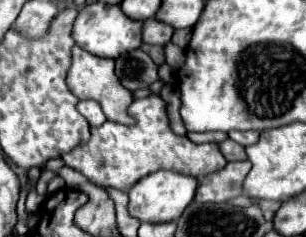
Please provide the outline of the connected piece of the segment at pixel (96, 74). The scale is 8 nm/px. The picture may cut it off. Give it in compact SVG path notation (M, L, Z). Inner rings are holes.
M75 46L73 48L73 64L71 64L69 74L67 74L67 86L79 100L99 102L107 120L119 122L119 124L125 124L125 126L133 126L135 120L127 112L127 106L133 102L133 94L127 88L121 86L119 78L115 78L113 68L115 68L115 64L113 64L111 58L99 58L99 56L93 56L93 54Z

